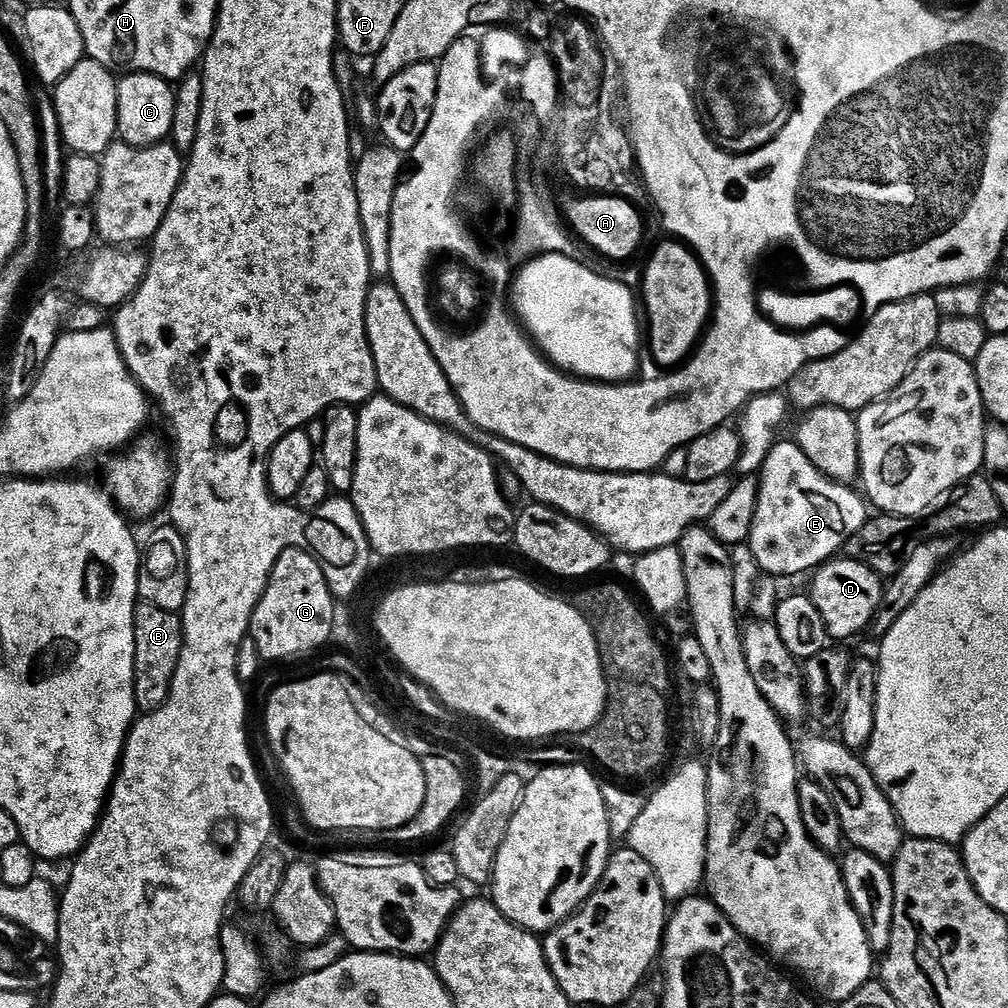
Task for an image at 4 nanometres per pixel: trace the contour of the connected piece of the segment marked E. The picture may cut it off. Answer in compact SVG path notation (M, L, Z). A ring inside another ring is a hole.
M777 442L773 444L771 451L768 452L768 456L764 459L764 467L758 477L760 482L760 495L757 498L756 517L753 520L752 532L749 534L746 543L753 550L755 567L757 569L761 568L764 572L769 572L772 576L800 576L803 572L808 571L808 573L811 573L813 570L819 568L821 564L826 564L829 560L833 559L833 557L839 553L836 551L838 551L839 548L841 551L841 549L847 545L848 540L858 535L870 519L870 508L866 503L865 497L861 495L859 491L856 493L854 490L855 487L840 484L838 481L831 480L830 477L821 474L819 470L812 467L810 458L806 458L804 451L802 451L802 449L800 449L800 447L794 442L788 442L788 444Z

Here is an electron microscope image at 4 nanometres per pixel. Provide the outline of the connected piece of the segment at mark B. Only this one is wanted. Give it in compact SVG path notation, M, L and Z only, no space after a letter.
M147 602L135 612L135 698L141 713L159 712L172 691L172 679L184 649L184 622L177 613L167 612Z

